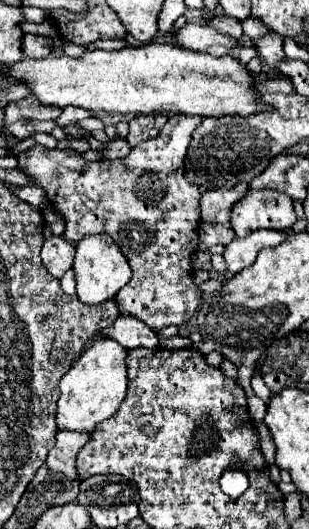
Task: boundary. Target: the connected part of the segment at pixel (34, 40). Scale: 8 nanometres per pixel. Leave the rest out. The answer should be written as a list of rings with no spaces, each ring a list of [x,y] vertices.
[[[24,34],[22,36],[22,56],[24,58],[46,58],[52,50],[52,42],[46,36]]]

